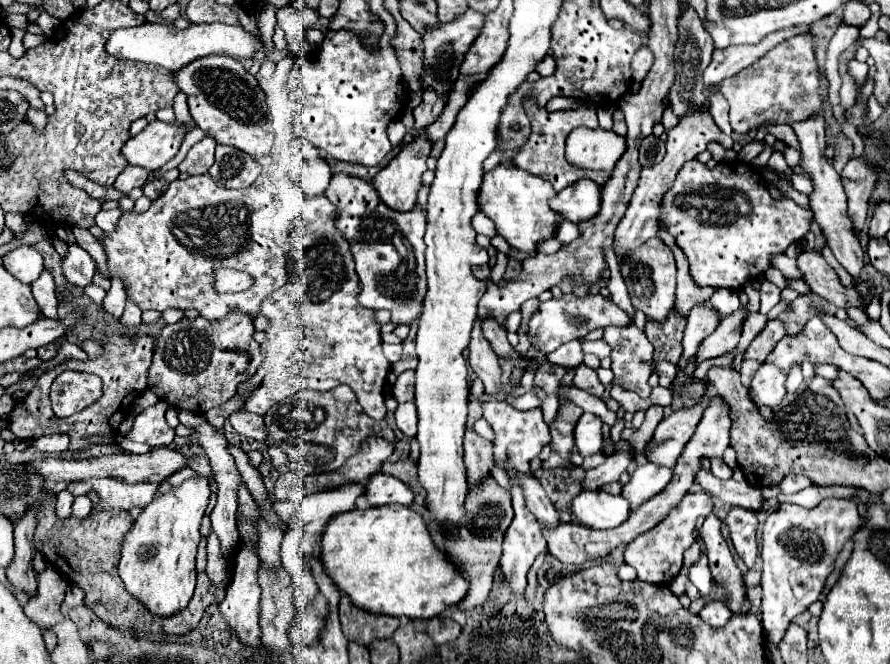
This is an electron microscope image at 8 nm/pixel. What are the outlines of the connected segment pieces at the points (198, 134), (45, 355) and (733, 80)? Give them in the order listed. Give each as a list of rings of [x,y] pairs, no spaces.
[[[192,128],[192,130],[184,136],[184,142],[182,142],[182,146],[180,146],[178,154],[172,158],[172,168],[176,168],[176,166],[180,164],[180,160],[184,160],[186,152],[188,152],[196,142],[200,142],[204,136],[206,136],[206,134],[204,134],[200,128]]]
[[[62,336],[62,338],[60,338],[58,342],[54,342],[54,344],[46,344],[46,346],[38,348],[38,358],[40,358],[42,362],[46,362],[46,360],[52,360],[52,358],[56,356],[56,350],[58,350],[58,344],[60,344],[62,340],[66,340],[66,336]]]
[[[812,34],[788,38],[750,68],[722,80],[720,92],[730,104],[730,126],[736,134],[746,134],[750,128],[768,122],[792,124],[806,116],[814,116],[818,108],[822,108],[814,46],[816,38]]]

